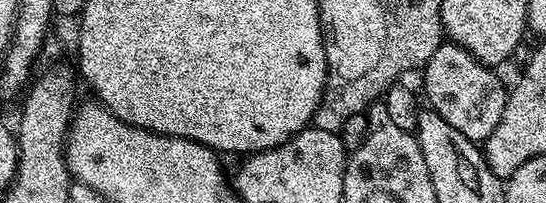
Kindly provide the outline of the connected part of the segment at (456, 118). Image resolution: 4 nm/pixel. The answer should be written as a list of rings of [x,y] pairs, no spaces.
[[[445,41],[429,57],[429,61],[421,68],[423,75],[423,91],[427,94],[430,110],[436,111],[457,133],[465,133],[465,137],[476,141],[486,141],[489,133],[497,129],[497,121],[501,121],[501,113],[505,113],[505,101],[508,88],[503,87],[496,72],[486,63],[477,61],[464,47]]]

